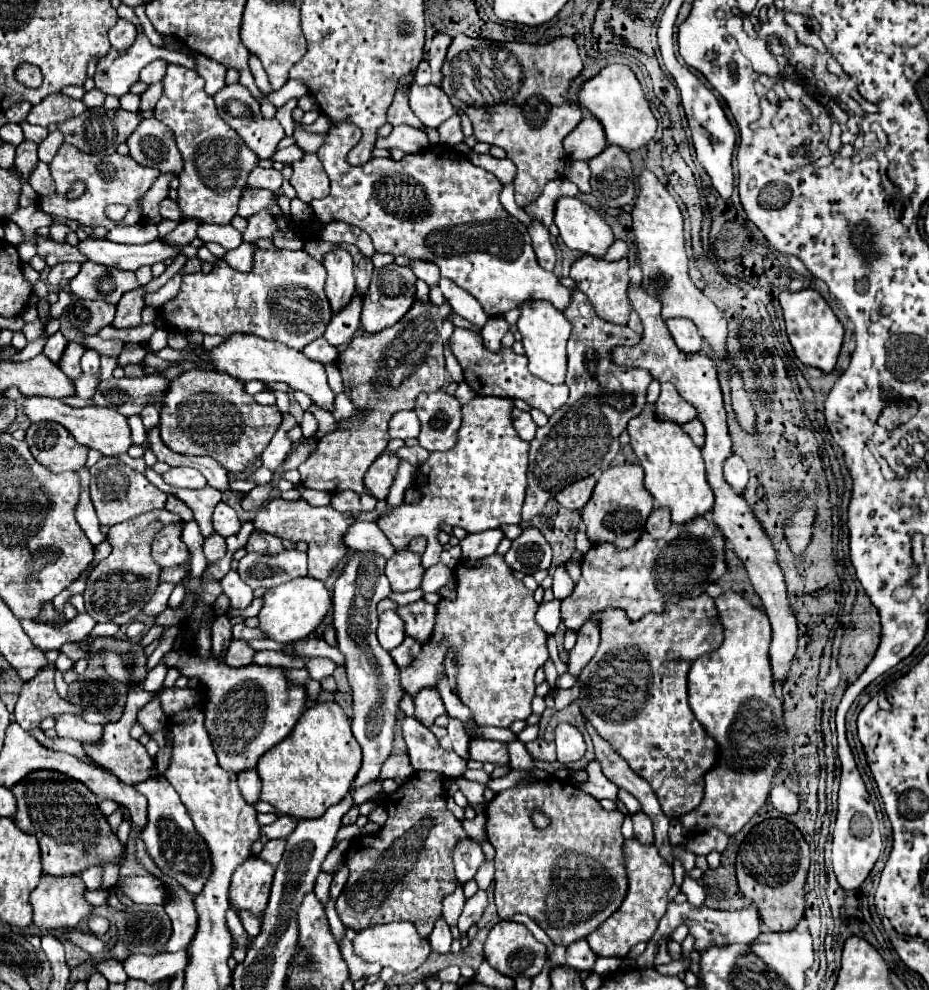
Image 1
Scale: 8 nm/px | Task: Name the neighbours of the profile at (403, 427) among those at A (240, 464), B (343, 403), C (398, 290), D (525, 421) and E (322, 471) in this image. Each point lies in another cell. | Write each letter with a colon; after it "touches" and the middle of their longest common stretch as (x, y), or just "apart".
A: apart
B: apart
C: apart
D: apart
E: touches (391, 418)

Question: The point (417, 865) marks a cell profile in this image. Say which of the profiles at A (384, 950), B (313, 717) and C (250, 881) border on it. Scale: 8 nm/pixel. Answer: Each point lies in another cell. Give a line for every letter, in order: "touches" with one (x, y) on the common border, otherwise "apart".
A: touches (404, 920)
B: apart
C: apart

